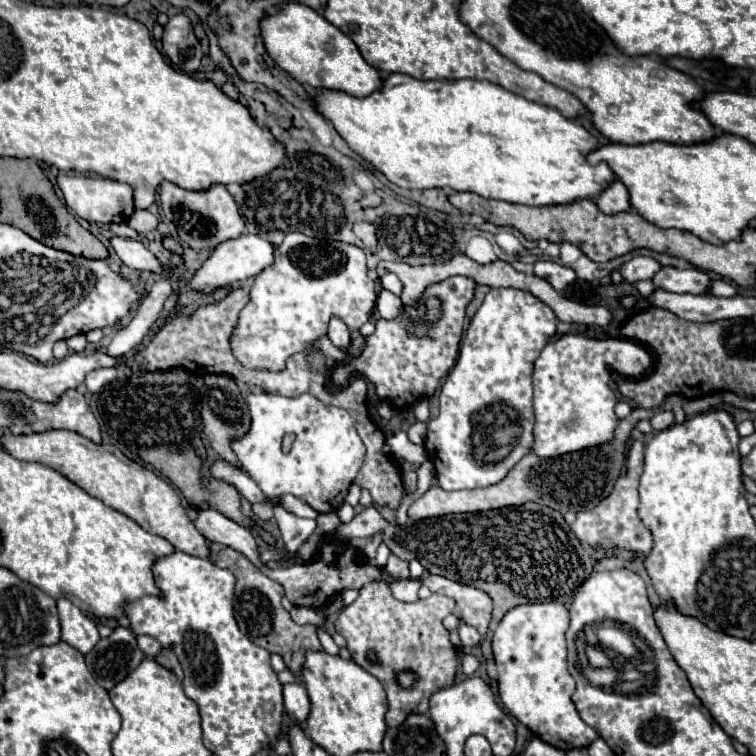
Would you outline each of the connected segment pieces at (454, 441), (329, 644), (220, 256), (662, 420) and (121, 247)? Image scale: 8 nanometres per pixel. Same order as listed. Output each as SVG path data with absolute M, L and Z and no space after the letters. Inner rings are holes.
M491 288L473 316L459 358L445 378L439 394L441 412L437 418L427 420L425 448L435 466L435 482L439 488L473 490L501 482L507 472L527 454L533 446L533 386L531 374L535 358L555 334L557 318L553 310L537 300L533 294L515 288ZM477 414L477 438L473 440L473 416Z
M319 630L319 640L321 640L323 650L325 650L327 654L333 654L333 656L337 656L337 654L339 654L339 646L333 642L333 638L331 638L325 630Z
M239 236L233 240L223 242L221 246L215 248L215 252L211 254L211 258L197 270L191 288L197 292L209 292L213 288L223 288L225 284L231 282L245 282L253 276L257 276L259 272L263 272L267 266L271 266L273 262L273 244L259 238L259 236Z
M657 412L653 418L651 418L651 426L655 432L661 432L665 430L667 426L671 426L673 422L673 412Z
M113 236L111 238L111 246L115 248L117 256L121 258L121 262L129 268L139 268L139 270L149 270L153 274L163 274L163 266L157 260L155 254L151 254L143 242L139 240L131 240L131 238L119 238Z

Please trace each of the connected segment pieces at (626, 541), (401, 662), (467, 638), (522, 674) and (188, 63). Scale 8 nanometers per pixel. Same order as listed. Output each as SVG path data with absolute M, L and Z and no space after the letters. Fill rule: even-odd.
M635 440L629 448L629 460L627 460L627 474L621 476L615 482L613 492L593 510L583 510L577 514L575 524L571 526L571 530L577 534L579 542L587 548L607 548L607 546L617 546L617 548L625 548L625 550L633 550L639 554L649 554L651 546L653 546L653 536L651 532L645 528L645 524L639 520L637 516L637 504L639 504L639 478L641 478L641 470L643 470L643 444L639 440Z
M369 582L359 598L345 606L335 620L335 630L347 640L353 660L373 674L385 688L389 700L387 724L401 726L409 714L427 714L433 692L453 686L457 654L443 628L443 618L455 612L455 600L431 594L427 600L407 604L395 600L387 582Z
M463 624L459 628L459 636L461 636L461 644L463 646L477 646L483 640L483 636L473 626L469 626L469 624Z
M525 604L509 610L493 636L501 702L537 738L565 752L589 746L599 738L597 732L581 720L571 700L575 680L567 670L567 626L569 610L563 604Z
M175 14L169 18L161 42L173 66L181 72L195 72L201 66L203 50L185 14Z

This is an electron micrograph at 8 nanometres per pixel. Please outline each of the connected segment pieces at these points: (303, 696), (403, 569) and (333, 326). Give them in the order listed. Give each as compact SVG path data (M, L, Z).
M285 684L283 686L285 712L293 722L305 722L309 716L309 696L303 684Z
M394 554L389 556L385 570L394 579L406 579L410 575L408 562L400 560Z
M333 318L329 322L329 332L327 332L329 340L337 346L337 348L347 348L349 342L351 342L351 336L349 336L349 330L347 326L339 320L339 318Z

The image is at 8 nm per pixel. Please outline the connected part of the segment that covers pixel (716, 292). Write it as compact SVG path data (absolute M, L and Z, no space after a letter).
M711 280L711 286L709 286L709 294L713 296L735 296L735 288L725 282L725 280Z

